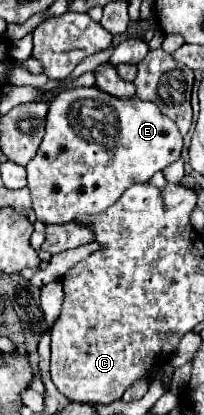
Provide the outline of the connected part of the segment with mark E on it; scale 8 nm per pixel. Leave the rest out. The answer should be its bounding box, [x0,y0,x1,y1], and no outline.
[27,86,183,224]

